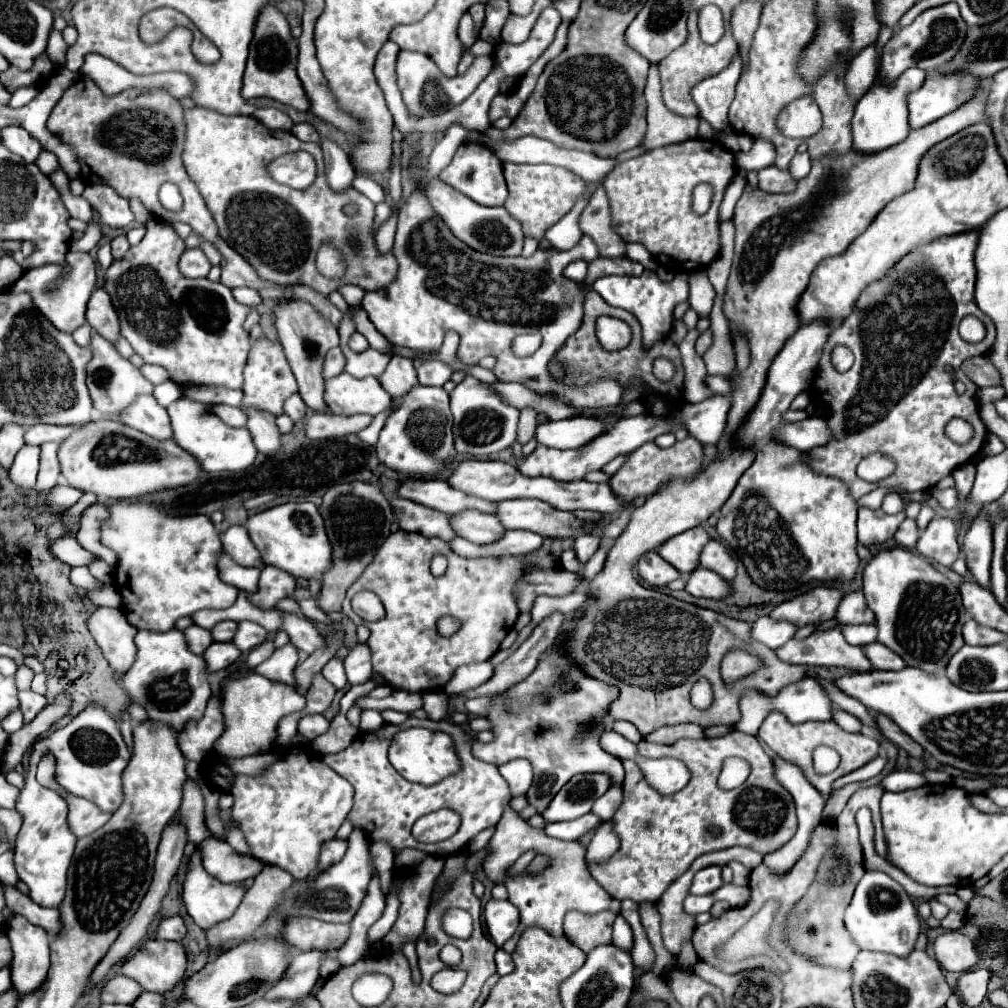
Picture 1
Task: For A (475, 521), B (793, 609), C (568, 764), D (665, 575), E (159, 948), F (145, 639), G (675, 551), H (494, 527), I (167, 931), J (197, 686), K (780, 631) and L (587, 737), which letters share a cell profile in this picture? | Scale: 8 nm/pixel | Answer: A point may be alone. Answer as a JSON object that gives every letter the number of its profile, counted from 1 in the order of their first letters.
{"A":1,"B":2,"C":3,"D":4,"E":5,"F":6,"G":7,"H":1,"I":8,"J":6,"K":9,"L":3}

